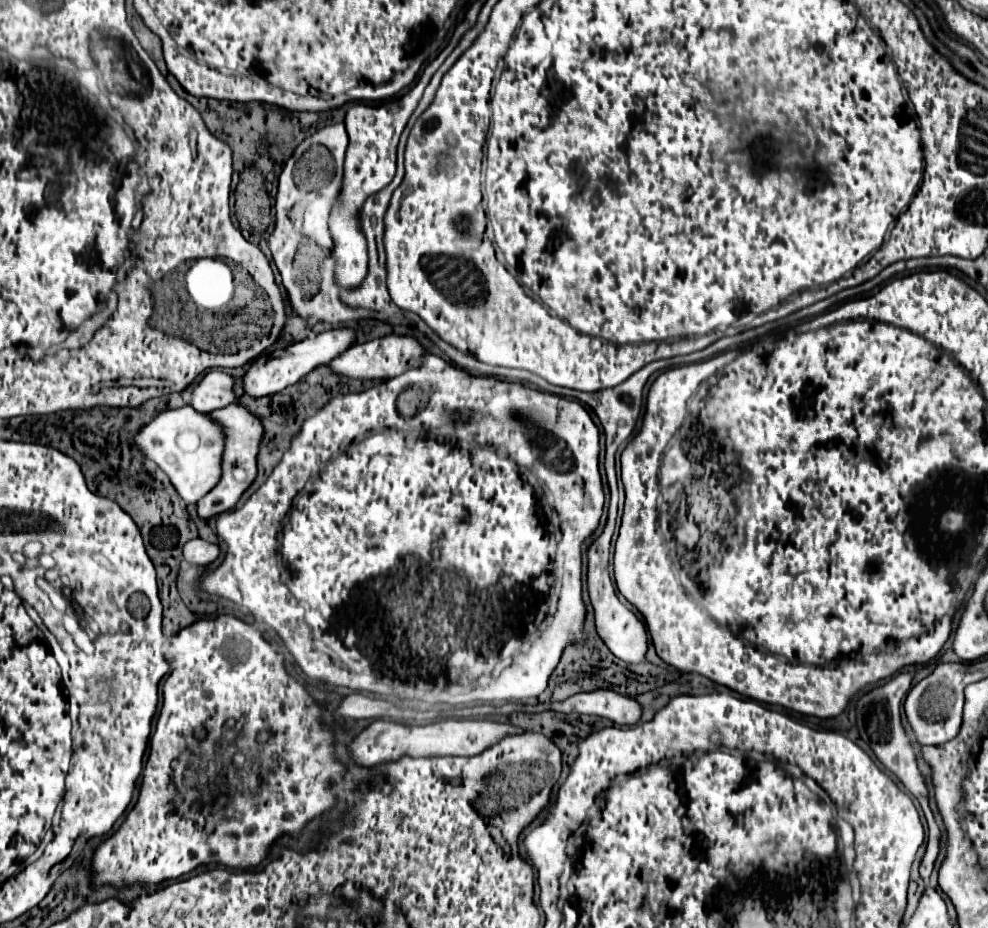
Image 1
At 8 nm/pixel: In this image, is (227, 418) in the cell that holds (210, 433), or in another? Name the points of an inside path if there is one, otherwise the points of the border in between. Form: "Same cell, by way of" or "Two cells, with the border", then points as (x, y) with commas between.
Two cells, with the border (196, 505), (202, 496), (205, 496), (210, 490), (214, 489), (214, 486), (221, 478), (224, 435), (218, 421), (210, 420), (209, 413)

